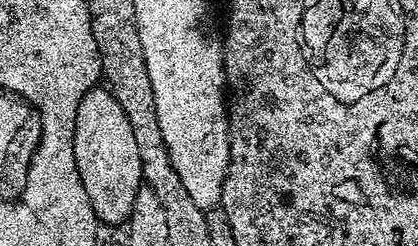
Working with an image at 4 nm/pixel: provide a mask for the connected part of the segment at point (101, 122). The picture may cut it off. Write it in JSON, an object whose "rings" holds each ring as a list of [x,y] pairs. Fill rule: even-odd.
{"rings":[[[106,87],[90,88],[77,106],[73,158],[77,162],[81,186],[85,186],[85,194],[89,194],[89,206],[93,206],[96,221],[100,225],[126,225],[133,210],[133,198],[137,198],[137,190],[144,187],[141,153],[137,151],[125,110],[121,110],[117,98],[113,98]]]}

